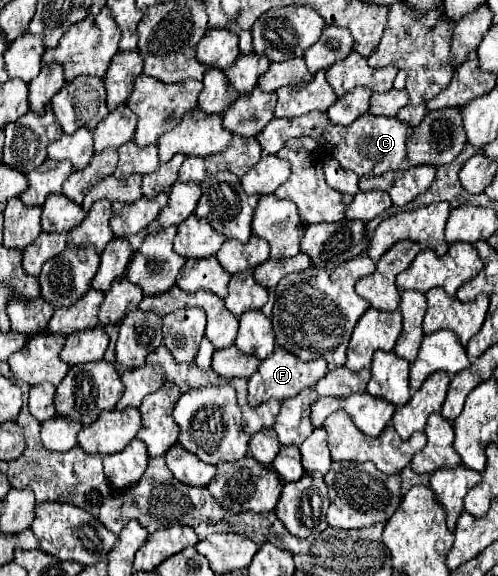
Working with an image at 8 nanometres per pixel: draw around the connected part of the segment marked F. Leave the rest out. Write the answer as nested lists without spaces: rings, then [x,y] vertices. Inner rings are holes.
[[[276,344],[276,352],[272,352],[272,356],[268,356],[268,360],[262,360],[260,368],[256,374],[250,376],[248,380],[248,404],[250,406],[260,406],[262,402],[276,398],[276,400],[286,400],[296,396],[300,390],[314,386],[320,378],[326,376],[326,362],[322,358],[318,360],[310,360],[310,362],[302,362],[300,358],[296,358],[290,352],[284,352],[284,348],[280,348]]]

